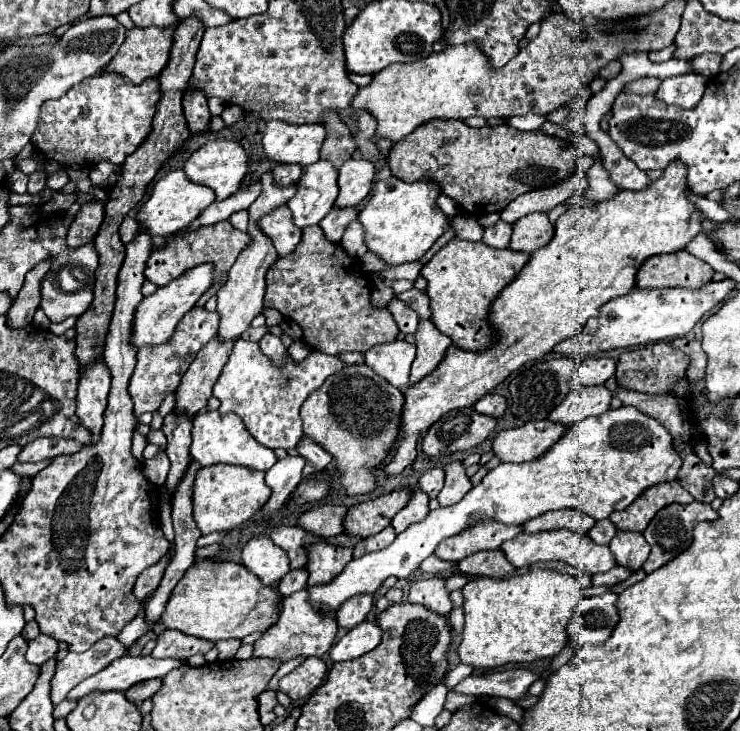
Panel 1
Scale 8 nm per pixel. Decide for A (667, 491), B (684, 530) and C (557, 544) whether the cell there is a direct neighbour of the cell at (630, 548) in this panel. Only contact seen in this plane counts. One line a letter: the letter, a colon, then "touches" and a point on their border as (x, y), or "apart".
A: touches (630, 530)
B: touches (649, 550)
C: touches (612, 554)

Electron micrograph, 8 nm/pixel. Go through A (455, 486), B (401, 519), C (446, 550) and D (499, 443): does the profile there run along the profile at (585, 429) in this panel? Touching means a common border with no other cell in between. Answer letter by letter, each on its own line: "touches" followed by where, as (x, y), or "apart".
A: touches (456, 501)
B: touches (414, 523)
C: touches (475, 524)
D: touches (536, 457)

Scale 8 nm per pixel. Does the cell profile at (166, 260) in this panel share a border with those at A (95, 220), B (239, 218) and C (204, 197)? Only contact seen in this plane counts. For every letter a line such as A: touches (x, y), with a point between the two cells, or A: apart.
A: apart
B: touches (235, 227)
C: touches (175, 233)

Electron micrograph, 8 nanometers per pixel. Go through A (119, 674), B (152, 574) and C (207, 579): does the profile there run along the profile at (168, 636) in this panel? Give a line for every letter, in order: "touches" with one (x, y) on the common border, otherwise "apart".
A: touches (166, 657)
B: apart
C: touches (191, 635)

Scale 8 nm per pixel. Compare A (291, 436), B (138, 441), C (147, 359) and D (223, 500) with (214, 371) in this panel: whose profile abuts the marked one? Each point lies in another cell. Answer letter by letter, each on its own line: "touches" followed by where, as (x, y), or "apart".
A: touches (223, 367)
B: apart
C: touches (191, 362)
D: apart

